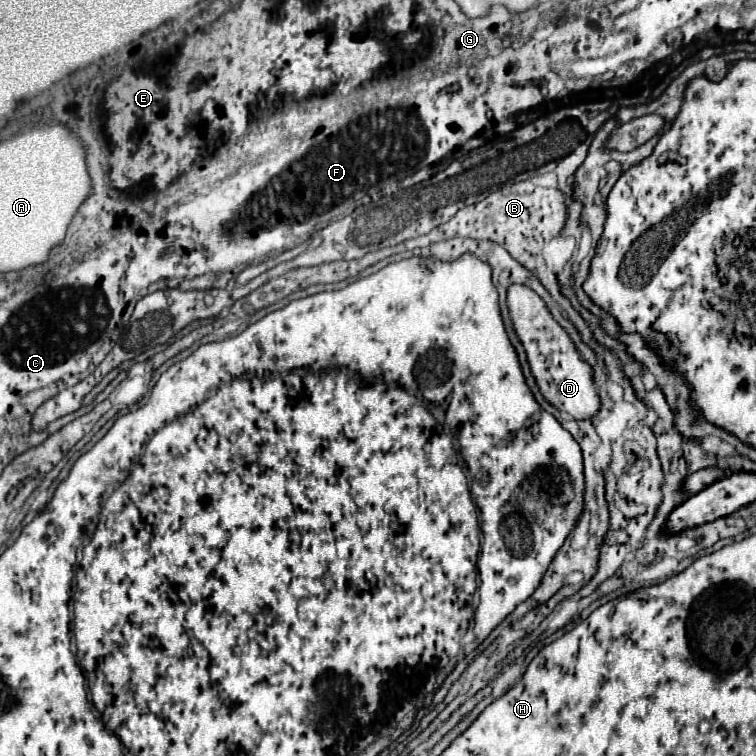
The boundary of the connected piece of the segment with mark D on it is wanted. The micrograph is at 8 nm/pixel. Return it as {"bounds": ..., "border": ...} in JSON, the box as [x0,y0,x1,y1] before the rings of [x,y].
{"bounds":[507,284,601,420],"border":[[[521,284],[509,286],[507,304],[515,332],[525,346],[531,372],[547,402],[551,402],[557,410],[571,414],[575,420],[593,418],[601,408],[599,390],[593,380],[593,368],[587,364],[587,360],[581,358],[565,328],[555,322],[545,302],[529,286],[521,286]]]}

